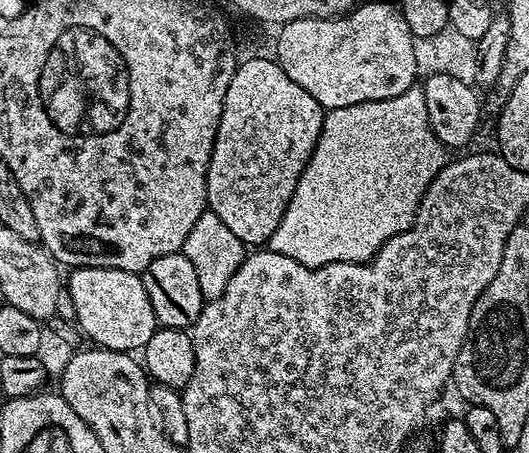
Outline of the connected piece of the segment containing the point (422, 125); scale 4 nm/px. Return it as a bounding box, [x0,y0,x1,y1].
[270,86,448,267]

